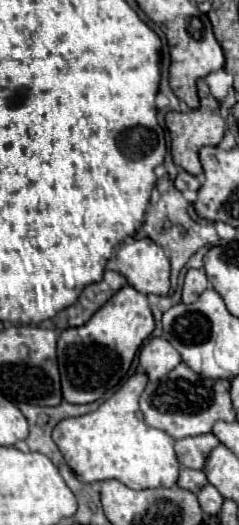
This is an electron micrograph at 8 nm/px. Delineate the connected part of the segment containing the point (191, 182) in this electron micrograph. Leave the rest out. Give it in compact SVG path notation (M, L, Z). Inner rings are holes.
M179 170L177 178L175 178L175 186L181 192L185 192L185 190L195 190L197 192L201 188L201 182L199 182L197 176L193 176L193 174L185 172L185 170Z

